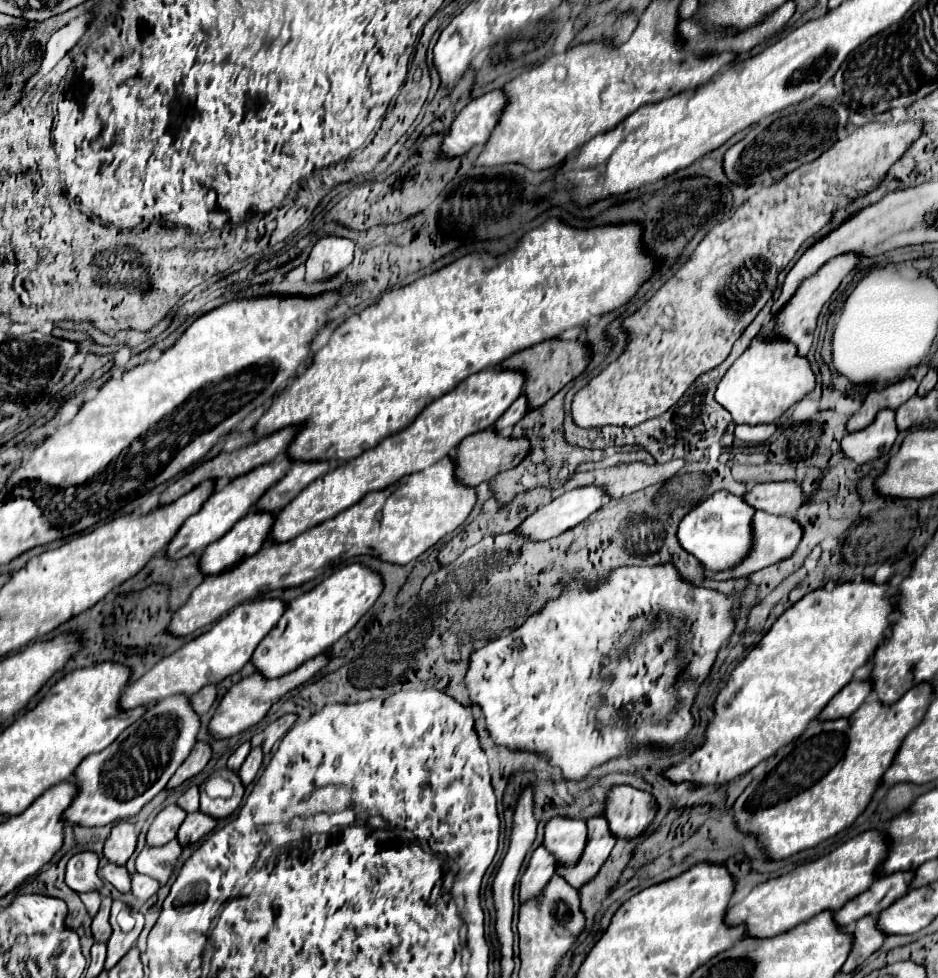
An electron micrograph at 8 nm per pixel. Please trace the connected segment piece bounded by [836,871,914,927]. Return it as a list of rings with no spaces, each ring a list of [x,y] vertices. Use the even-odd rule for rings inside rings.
[[[914,871],[880,877],[880,881],[872,885],[872,889],[860,893],[858,897],[850,899],[842,909],[838,909],[836,921],[840,921],[840,925],[850,927],[864,915],[878,915],[888,905],[892,905],[892,901],[904,897],[904,893],[910,891],[912,877],[914,877]]]

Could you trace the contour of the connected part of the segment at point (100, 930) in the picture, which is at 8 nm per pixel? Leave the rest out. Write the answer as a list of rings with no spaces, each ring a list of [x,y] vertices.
[[[102,899],[102,905],[100,905],[100,913],[94,917],[92,921],[92,933],[94,933],[94,939],[96,941],[108,941],[112,929],[110,929],[110,923],[108,923],[108,917],[110,917],[110,907],[112,907],[112,899]]]

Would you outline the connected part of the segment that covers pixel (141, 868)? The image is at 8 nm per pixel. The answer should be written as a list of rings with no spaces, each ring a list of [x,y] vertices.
[[[172,839],[168,845],[162,845],[162,847],[146,845],[136,857],[136,871],[152,877],[160,885],[164,885],[174,871],[174,861],[180,855],[180,851],[182,851],[182,847],[176,839]]]

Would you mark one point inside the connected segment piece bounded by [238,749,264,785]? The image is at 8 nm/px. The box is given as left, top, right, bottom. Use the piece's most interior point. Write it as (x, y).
(249, 770)

